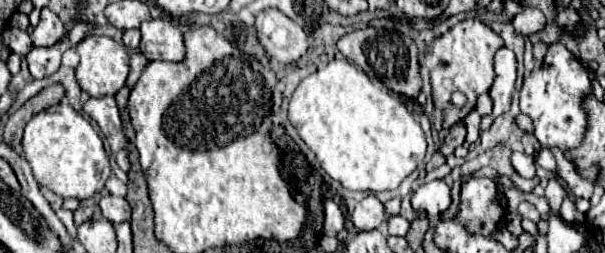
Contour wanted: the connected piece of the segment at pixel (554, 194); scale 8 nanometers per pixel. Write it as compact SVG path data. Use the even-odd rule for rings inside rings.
M549 179L547 187L545 187L545 197L547 197L547 201L549 201L549 205L551 205L553 211L559 211L561 201L565 199L565 195L567 195L565 187L557 179Z

